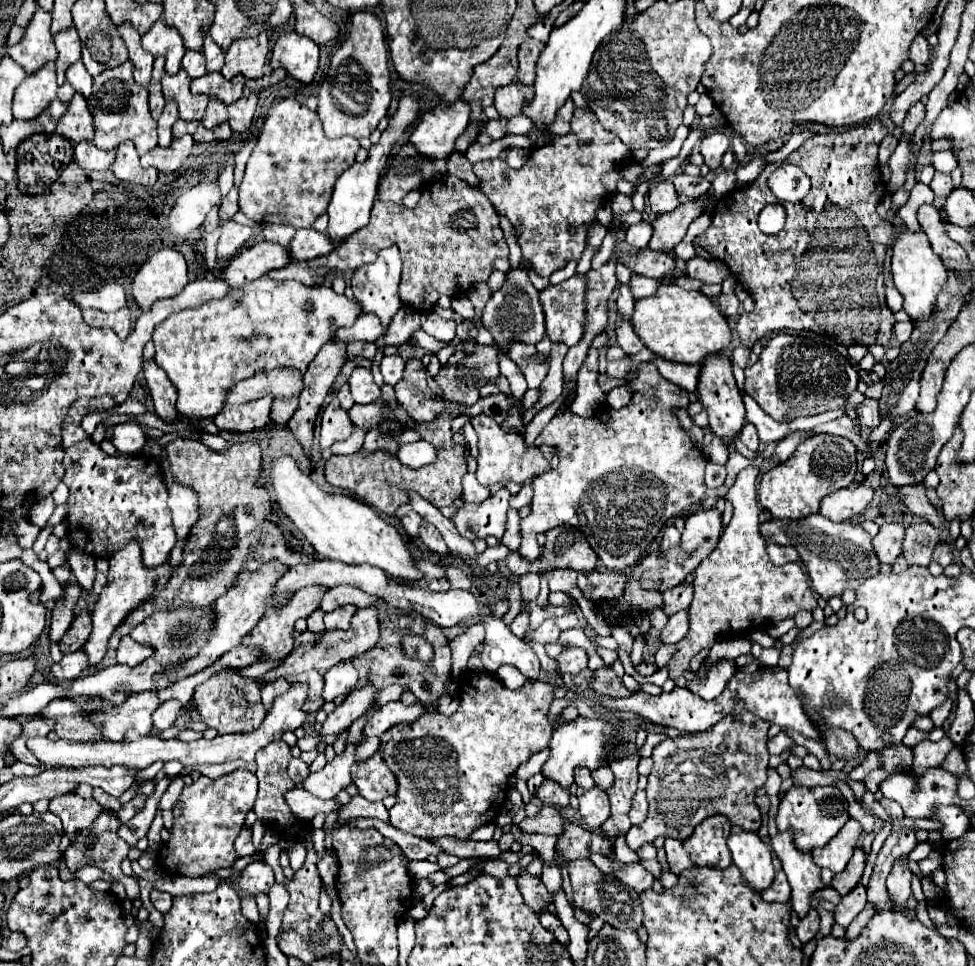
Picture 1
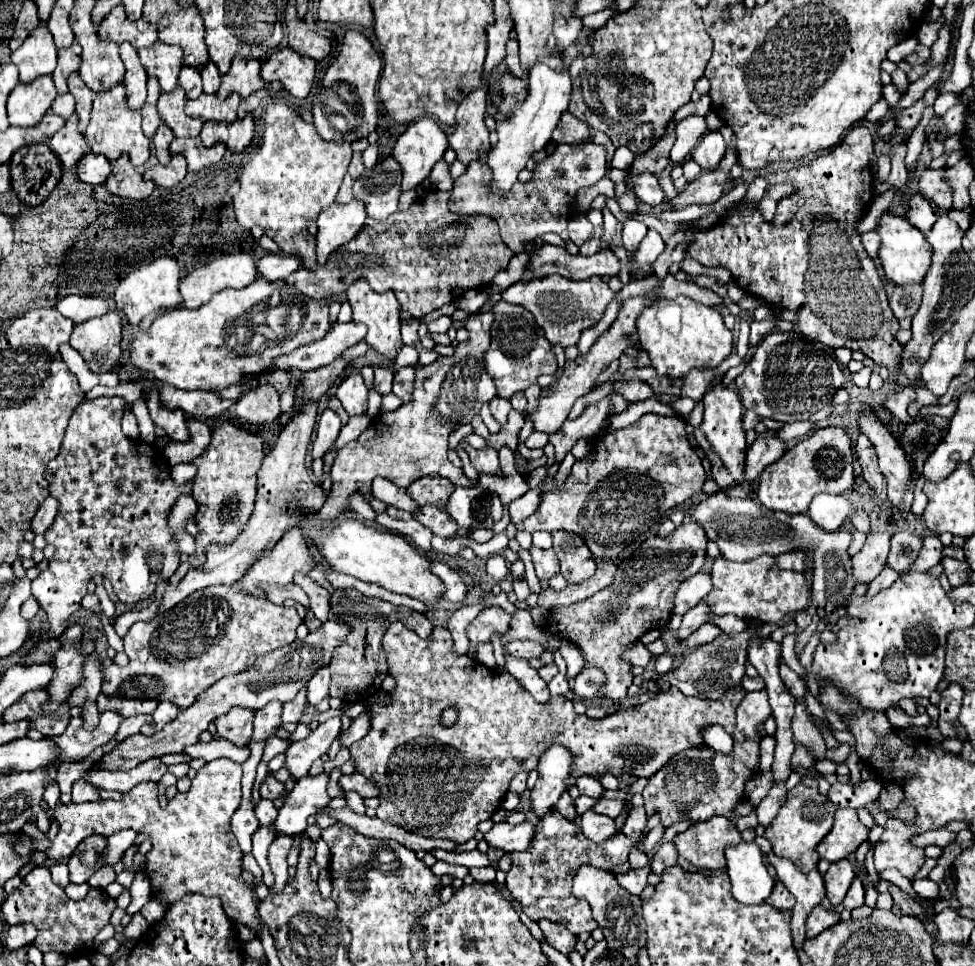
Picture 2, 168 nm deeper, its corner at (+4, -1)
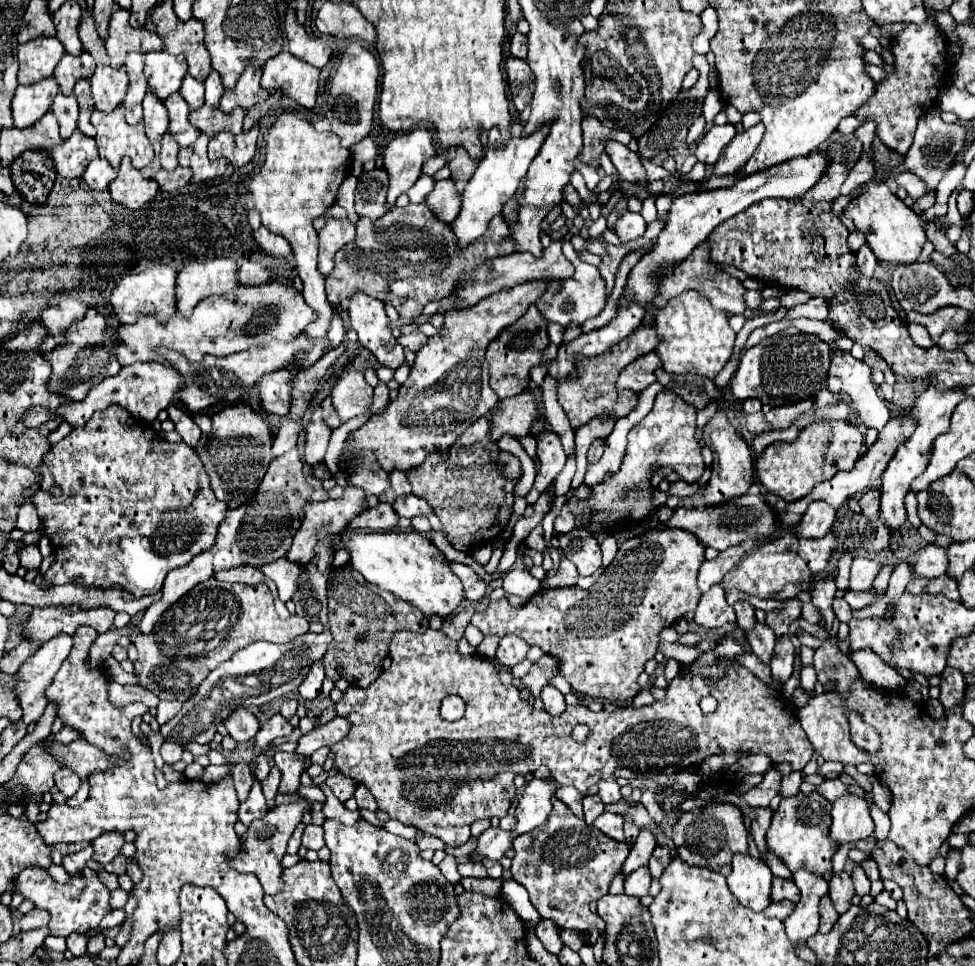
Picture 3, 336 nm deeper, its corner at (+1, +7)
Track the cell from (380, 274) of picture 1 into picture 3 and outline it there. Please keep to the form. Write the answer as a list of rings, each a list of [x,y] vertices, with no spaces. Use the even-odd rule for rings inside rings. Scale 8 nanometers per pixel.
[[[354,292],[348,314],[350,326],[358,332],[360,344],[368,348],[380,360],[380,364],[396,370],[404,362],[404,350],[392,336],[384,302],[368,296],[366,292]]]

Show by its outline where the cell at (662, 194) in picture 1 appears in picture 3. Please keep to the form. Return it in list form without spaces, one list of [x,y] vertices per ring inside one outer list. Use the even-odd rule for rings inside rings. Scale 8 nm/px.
[[[610,140],[610,144],[606,144],[606,152],[610,154],[610,160],[616,166],[620,178],[624,178],[630,184],[646,186],[646,170],[636,152],[628,150],[628,146],[616,140]]]

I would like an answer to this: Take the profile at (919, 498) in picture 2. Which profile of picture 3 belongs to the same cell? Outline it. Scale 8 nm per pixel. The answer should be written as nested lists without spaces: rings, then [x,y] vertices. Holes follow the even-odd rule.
[[[914,492],[906,494],[906,510],[908,510],[908,520],[912,522],[912,526],[918,528],[922,522],[918,520],[918,500],[916,500]]]

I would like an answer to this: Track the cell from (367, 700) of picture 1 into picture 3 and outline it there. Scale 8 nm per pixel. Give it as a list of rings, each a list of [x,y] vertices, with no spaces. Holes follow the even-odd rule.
[[[276,752],[276,766],[282,772],[282,782],[278,792],[290,794],[300,786],[300,776],[304,774],[304,756],[298,752]]]

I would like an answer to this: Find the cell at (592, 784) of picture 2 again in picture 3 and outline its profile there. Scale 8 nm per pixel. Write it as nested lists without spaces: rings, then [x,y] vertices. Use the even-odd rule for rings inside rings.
[[[600,780],[598,782],[598,796],[602,798],[604,804],[616,802],[620,798],[620,786],[616,782],[608,782],[608,780]]]

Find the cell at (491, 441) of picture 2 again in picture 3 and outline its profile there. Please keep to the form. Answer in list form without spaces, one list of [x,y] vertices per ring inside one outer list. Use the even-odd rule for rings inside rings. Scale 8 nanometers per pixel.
[[[482,416],[458,436],[448,458],[434,454],[418,468],[406,472],[412,494],[428,500],[444,524],[448,542],[462,552],[470,552],[474,546],[494,538],[494,532],[502,532],[510,516],[518,478],[504,478],[502,472],[506,464],[500,463],[500,452],[498,444],[490,440],[490,418]],[[452,468],[456,468],[456,472],[452,472]]]

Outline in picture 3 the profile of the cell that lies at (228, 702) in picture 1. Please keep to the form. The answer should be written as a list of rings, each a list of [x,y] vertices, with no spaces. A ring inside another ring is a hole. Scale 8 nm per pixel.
[[[238,710],[238,712],[232,712],[226,720],[224,720],[224,726],[228,730],[228,734],[236,740],[236,742],[250,742],[258,728],[260,728],[260,722],[258,718],[248,712],[248,710]]]

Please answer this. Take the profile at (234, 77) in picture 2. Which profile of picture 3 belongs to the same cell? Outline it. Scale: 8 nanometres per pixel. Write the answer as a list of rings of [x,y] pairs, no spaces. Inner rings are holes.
[[[246,66],[242,76],[236,82],[236,88],[224,90],[220,108],[222,112],[232,112],[232,108],[250,108],[254,104],[260,104],[268,98],[268,92],[260,86],[260,68],[256,66]]]

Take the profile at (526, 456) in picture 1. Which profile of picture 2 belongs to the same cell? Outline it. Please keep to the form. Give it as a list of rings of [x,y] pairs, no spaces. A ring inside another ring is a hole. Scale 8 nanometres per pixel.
[[[463,444],[463,448],[467,450],[471,464],[477,468],[477,472],[485,472],[485,474],[497,474],[499,472],[499,460],[497,460],[497,452],[493,448],[481,448],[475,450],[469,444]]]

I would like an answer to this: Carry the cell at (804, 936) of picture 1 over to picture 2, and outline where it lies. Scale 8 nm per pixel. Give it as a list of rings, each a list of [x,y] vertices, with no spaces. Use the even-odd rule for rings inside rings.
[[[815,906],[807,918],[807,938],[819,936],[823,930],[835,926],[841,920],[841,914],[823,906]]]

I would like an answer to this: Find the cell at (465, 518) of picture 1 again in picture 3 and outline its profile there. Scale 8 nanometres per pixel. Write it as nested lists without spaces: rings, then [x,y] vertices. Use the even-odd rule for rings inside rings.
[[[408,494],[408,496],[402,496],[394,502],[394,508],[400,516],[404,518],[414,518],[414,516],[430,516],[432,514],[432,508],[426,500],[422,498],[416,498],[414,494]]]

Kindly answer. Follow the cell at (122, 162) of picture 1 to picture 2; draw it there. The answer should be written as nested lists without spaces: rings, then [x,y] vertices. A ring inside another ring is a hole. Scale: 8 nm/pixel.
[[[121,156],[113,162],[113,172],[107,178],[105,186],[111,194],[131,200],[143,200],[155,190],[155,184],[151,180],[143,180],[143,176],[135,172],[127,156]]]

